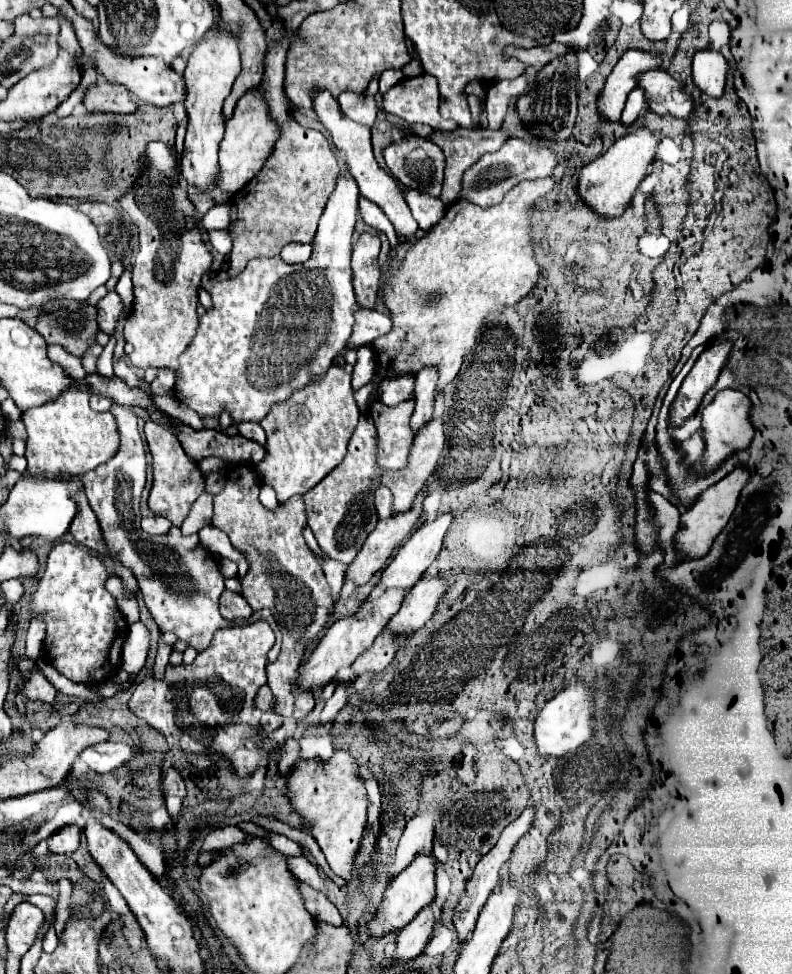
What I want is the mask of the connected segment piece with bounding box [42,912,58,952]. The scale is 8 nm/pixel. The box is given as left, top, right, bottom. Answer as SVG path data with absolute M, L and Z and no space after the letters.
M56 912L52 914L52 920L50 920L50 928L48 928L48 934L46 934L44 942L42 942L42 946L44 946L44 952L52 952L52 950L58 946L58 936L56 936L54 924L56 924Z

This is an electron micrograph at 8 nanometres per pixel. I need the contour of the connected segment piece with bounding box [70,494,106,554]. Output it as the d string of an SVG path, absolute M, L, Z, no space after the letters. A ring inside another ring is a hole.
M76 496L76 502L78 502L78 514L74 516L72 524L70 524L70 534L74 536L74 540L78 544L84 544L96 552L102 552L106 554L106 546L102 544L102 534L100 534L100 526L98 526L98 520L86 500L86 496Z

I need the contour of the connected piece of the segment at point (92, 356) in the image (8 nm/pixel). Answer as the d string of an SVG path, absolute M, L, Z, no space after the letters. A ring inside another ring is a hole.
M94 344L94 348L90 348L90 352L84 354L84 358L82 358L82 366L84 366L86 372L96 374L96 360L98 360L98 356L102 354L102 350L104 350L104 348L102 348L100 344Z

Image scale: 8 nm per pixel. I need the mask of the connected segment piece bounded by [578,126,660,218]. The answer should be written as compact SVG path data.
M646 126L636 128L628 132L626 136L618 138L606 154L602 154L598 160L590 162L582 168L580 180L578 180L578 192L590 204L598 214L602 216L620 216L628 206L638 190L640 182L646 178L650 164L654 162L656 150L658 150L660 138L656 132L648 130Z

